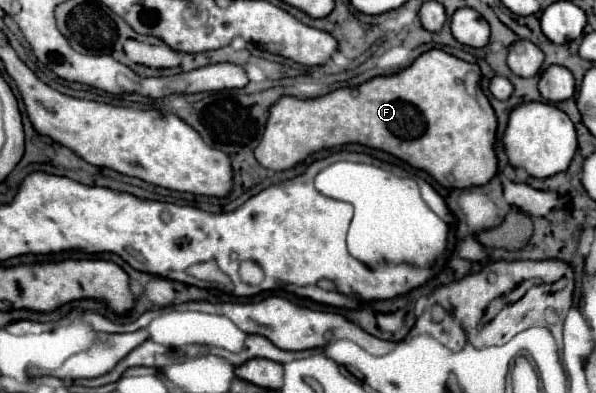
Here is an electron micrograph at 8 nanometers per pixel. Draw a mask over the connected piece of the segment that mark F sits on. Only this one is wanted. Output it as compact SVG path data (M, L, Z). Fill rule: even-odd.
M428 50L414 60L412 66L392 76L372 78L356 88L340 88L320 98L300 100L294 96L282 96L268 114L266 130L258 148L254 150L256 160L270 170L288 170L308 158L312 152L348 142L358 142L370 148L386 150L396 158L408 162L412 168L428 172L444 188L472 188L484 186L496 174L496 114L482 90L468 94L464 88L464 76L474 68L444 50Z

